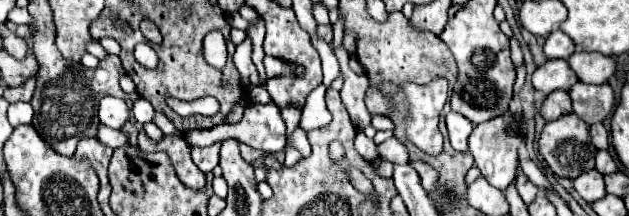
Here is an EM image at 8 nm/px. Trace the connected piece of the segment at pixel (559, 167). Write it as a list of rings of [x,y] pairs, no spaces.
[[[570,113],[564,115],[556,121],[546,123],[540,141],[538,141],[538,149],[540,155],[544,157],[544,161],[548,163],[548,167],[558,175],[558,177],[568,177],[568,179],[576,179],[582,171],[590,171],[594,169],[594,155],[598,153],[598,149],[590,143],[590,125],[584,123],[578,115]]]

